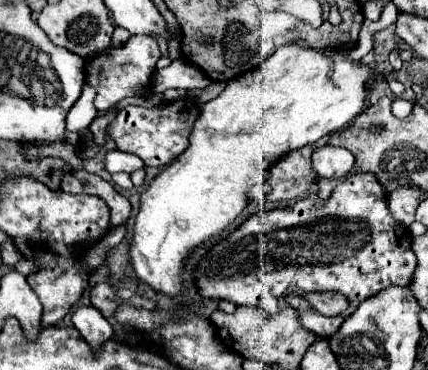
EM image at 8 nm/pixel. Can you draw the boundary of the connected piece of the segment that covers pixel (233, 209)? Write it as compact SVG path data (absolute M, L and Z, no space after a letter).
M289 43L279 47L259 69L247 71L227 83L223 93L201 105L201 115L195 121L189 149L179 155L165 171L161 171L141 195L141 207L133 225L133 241L129 247L131 267L139 283L159 295L183 295L183 267L195 247L219 235L235 221L249 203L249 189L263 179L267 167L285 153L345 129L367 105L367 79L371 67L353 61L347 47L313 49Z

